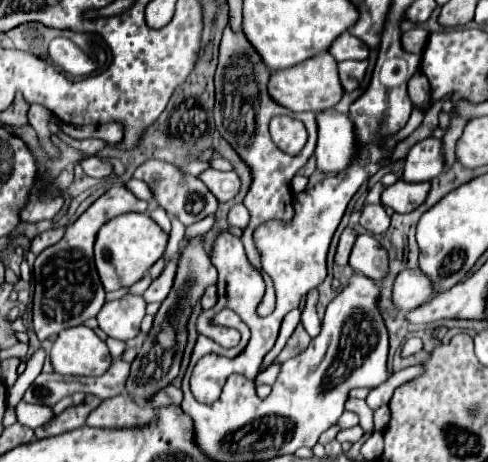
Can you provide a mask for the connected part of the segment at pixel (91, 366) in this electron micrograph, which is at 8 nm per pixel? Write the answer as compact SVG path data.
M87 326L59 332L51 348L51 364L59 374L101 376L111 366L107 344Z

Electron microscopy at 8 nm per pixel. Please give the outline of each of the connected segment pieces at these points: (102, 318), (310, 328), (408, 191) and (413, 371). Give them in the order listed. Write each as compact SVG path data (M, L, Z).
M123 296L107 302L97 314L99 328L117 340L131 340L139 334L139 324L145 316L145 300L141 296Z
M313 288L313 290L307 294L307 302L305 302L305 308L303 308L303 312L301 312L301 322L303 322L303 326L305 326L305 330L307 330L307 334L309 334L311 338L319 336L319 330L321 330L321 320L317 318L315 306L317 306L317 290Z
M397 180L393 186L385 188L381 200L385 206L393 208L395 212L407 214L407 212L413 212L415 208L419 208L419 204L423 204L429 188L431 188L429 182Z
M421 366L409 367L407 370L395 372L389 380L385 380L383 384L379 384L377 388L371 388L369 394L367 394L367 398L365 398L367 404L369 404L369 408L375 410L375 408L387 404L389 398L391 398L391 394L393 394L393 390L395 390L399 384L403 384L405 380L409 380L409 378L413 378L413 376L417 376L417 374L421 373L423 373Z

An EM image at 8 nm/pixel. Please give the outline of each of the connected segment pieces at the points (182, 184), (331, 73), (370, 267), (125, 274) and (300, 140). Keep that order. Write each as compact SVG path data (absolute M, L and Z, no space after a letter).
M147 160L143 162L135 172L133 176L137 180L143 180L151 192L153 192L153 200L171 216L175 216L179 222L183 222L185 226L189 224L195 224L199 220L203 220L205 216L211 216L217 212L217 198L209 192L209 188L197 178L197 176L191 176L187 172L183 172L179 166L175 164L169 164L169 162L163 162L163 160Z
M323 52L293 68L273 72L271 80L269 80L269 94L273 100L277 100L281 106L289 108L291 112L333 110L337 106L337 102L343 98L343 86L339 80L337 60L329 52Z
M361 234L353 244L349 266L367 278L381 280L387 274L387 254L371 234Z
M121 214L109 220L99 232L95 240L95 266L99 278L105 286L105 292L113 292L119 288L129 288L139 282L147 270L163 256L169 234L155 224L149 214Z
M275 116L269 124L269 132L273 142L287 154L297 154L307 142L303 122L291 116Z

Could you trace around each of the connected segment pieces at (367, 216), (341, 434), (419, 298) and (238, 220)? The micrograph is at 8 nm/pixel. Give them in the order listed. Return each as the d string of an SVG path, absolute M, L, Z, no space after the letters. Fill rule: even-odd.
M369 204L369 206L363 208L359 224L361 224L367 232L371 232L371 234L383 234L383 232L387 232L387 228L389 228L389 224L391 224L391 218L387 216L387 212L385 212L383 206Z
M353 426L349 430L339 430L337 432L337 440L339 442L357 442L363 436L363 428L361 426Z
M403 270L393 282L393 304L397 310L409 312L433 296L429 278L421 270Z
M235 204L231 208L231 212L229 212L229 224L239 228L239 230L243 230L243 226L249 224L249 212L247 212L247 208L243 204Z

